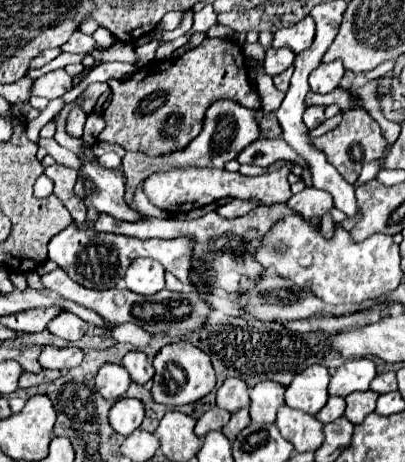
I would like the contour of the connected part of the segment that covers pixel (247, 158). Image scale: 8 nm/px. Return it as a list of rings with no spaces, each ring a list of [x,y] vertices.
[[[283,138],[257,140],[257,142],[253,142],[253,146],[245,148],[237,156],[239,164],[255,164],[261,168],[267,168],[277,160],[285,160],[291,164],[299,164],[301,168],[309,168],[309,164],[305,160],[301,160],[301,154],[295,154],[295,150],[289,148]]]

